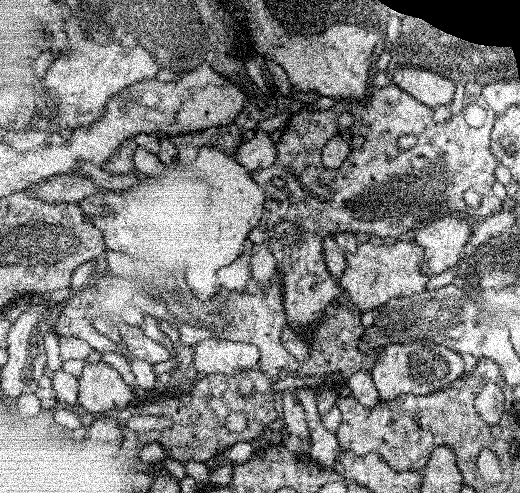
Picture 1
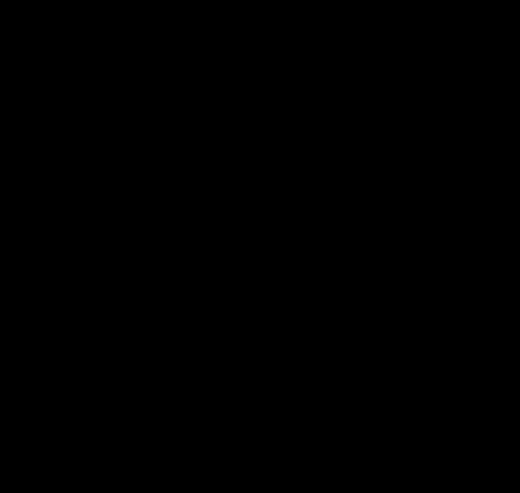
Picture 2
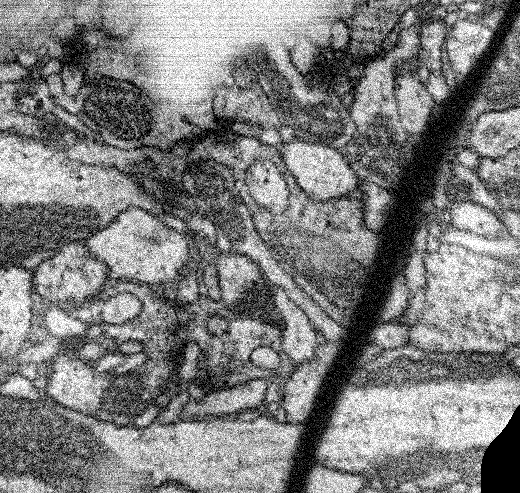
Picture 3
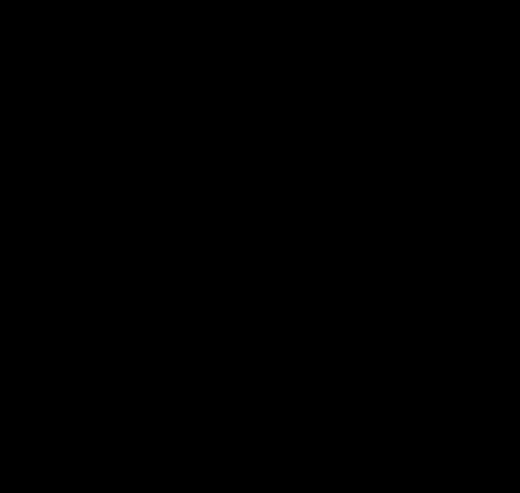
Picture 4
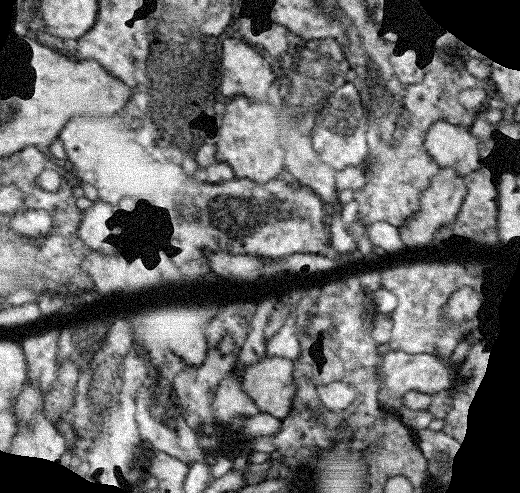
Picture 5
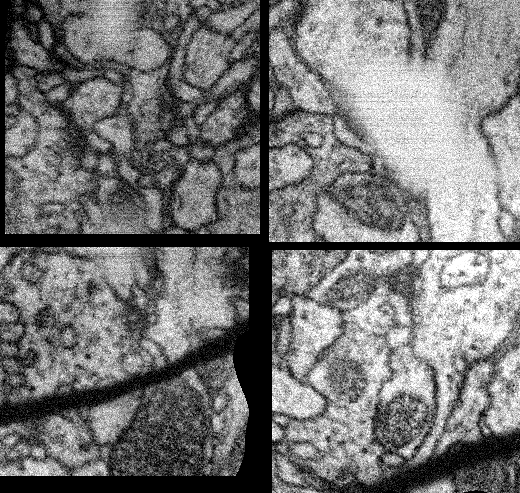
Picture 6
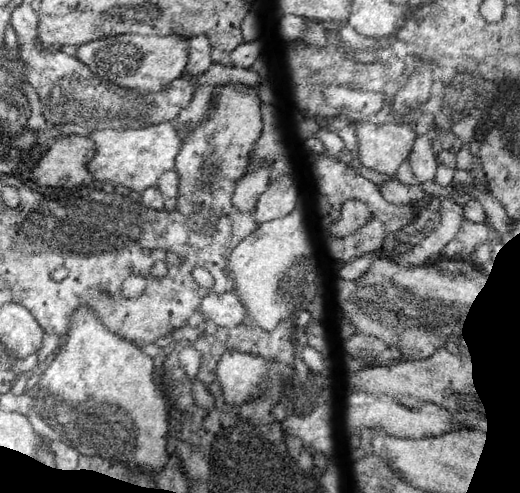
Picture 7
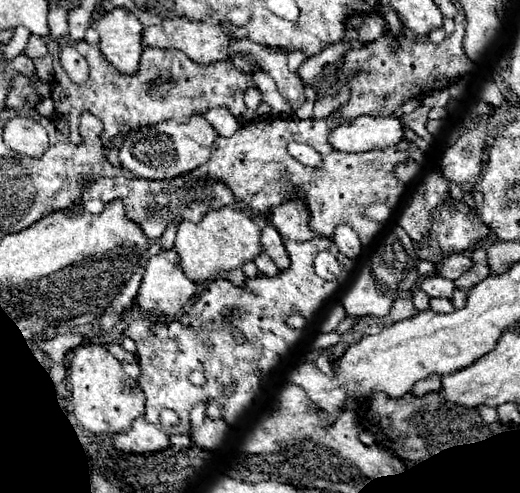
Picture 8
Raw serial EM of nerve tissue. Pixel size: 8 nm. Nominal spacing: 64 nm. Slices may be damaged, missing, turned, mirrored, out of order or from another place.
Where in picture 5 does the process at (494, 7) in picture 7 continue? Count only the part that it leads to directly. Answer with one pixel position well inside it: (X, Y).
(397, 489)

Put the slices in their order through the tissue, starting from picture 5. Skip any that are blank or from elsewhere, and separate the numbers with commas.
5, 7, 1, 8, 6, 3

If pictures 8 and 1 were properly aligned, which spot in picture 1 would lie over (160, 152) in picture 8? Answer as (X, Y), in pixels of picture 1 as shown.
(426, 369)

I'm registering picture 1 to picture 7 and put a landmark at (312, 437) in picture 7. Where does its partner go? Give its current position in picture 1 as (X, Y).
(123, 67)

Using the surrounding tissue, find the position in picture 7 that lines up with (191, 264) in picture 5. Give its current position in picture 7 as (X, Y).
(251, 215)

